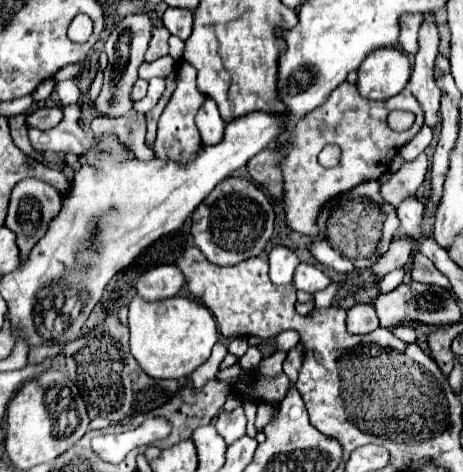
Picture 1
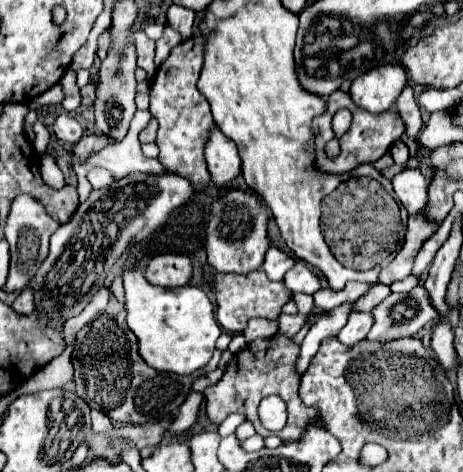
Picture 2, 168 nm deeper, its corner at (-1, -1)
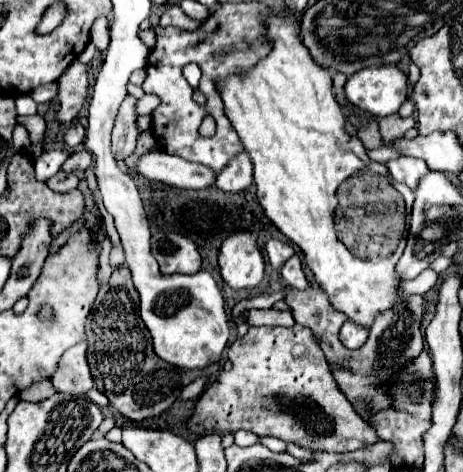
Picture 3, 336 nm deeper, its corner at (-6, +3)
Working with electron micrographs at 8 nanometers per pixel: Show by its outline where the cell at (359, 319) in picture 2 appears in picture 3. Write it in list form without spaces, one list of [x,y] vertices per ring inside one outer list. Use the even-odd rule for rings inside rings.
[[[350,320],[344,322],[342,330],[340,330],[340,342],[350,348],[350,350],[358,350],[368,338],[368,330],[366,328],[356,328],[356,324],[352,324]]]

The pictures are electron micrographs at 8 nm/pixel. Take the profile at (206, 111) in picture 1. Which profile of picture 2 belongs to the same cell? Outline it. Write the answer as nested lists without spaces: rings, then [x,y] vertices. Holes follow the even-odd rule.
[[[217,124],[209,132],[209,140],[205,144],[205,160],[213,182],[217,182],[219,186],[225,186],[241,172],[241,160],[235,142],[223,136]]]

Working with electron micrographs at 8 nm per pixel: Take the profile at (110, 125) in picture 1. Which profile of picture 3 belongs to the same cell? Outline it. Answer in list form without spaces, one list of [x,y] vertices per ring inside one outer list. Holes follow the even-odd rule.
[[[78,150],[78,152],[72,152],[66,158],[66,162],[62,164],[60,170],[64,170],[64,172],[76,172],[76,170],[86,170],[90,164],[92,164],[92,154],[88,150]]]

